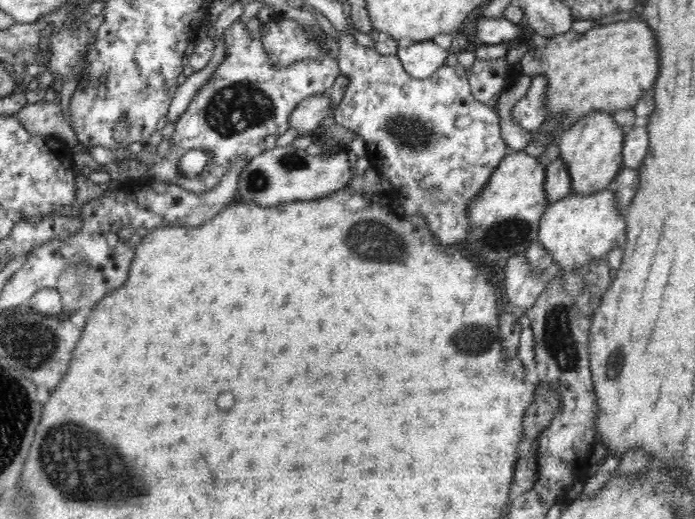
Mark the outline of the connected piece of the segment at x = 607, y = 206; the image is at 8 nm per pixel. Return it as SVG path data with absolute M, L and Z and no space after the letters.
M608 188L591 195L570 194L547 206L538 224L536 240L552 255L552 262L560 267L575 268L591 260L604 259L614 244L626 246L626 223L618 220L618 214L624 214L624 210L616 209L612 200L614 195Z

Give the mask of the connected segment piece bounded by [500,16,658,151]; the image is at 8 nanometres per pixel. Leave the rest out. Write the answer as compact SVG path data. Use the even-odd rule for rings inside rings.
M619 16L606 20L602 25L588 30L585 34L576 34L573 30L564 34L558 34L542 40L534 40L536 48L532 46L526 52L521 62L521 74L534 78L543 75L546 79L546 96L544 96L544 122L538 130L532 133L532 130L523 129L518 123L500 122L502 128L502 139L515 151L523 151L531 142L540 142L543 148L556 143L561 134L564 134L575 122L589 114L602 111L608 114L614 114L617 110L634 109L638 98L642 96L644 90L652 89L654 80L658 76L658 52L656 52L656 40L654 34L646 22L632 20L632 16ZM550 121L558 121L558 130L556 133L548 133L545 126Z

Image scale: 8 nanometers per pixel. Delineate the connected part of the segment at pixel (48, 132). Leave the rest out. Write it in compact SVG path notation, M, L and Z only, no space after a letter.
M44 100L28 103L15 116L22 123L22 127L33 136L57 136L71 148L80 143L75 129L64 121L60 103L56 103L56 100L51 103Z

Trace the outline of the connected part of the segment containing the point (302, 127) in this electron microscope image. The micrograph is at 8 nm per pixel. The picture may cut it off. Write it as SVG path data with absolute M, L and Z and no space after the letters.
M314 95L302 100L298 106L290 112L288 116L288 129L297 130L300 135L312 134L314 128L318 128L320 122L329 118L328 123L333 123L333 112L330 110L328 97L324 95Z

